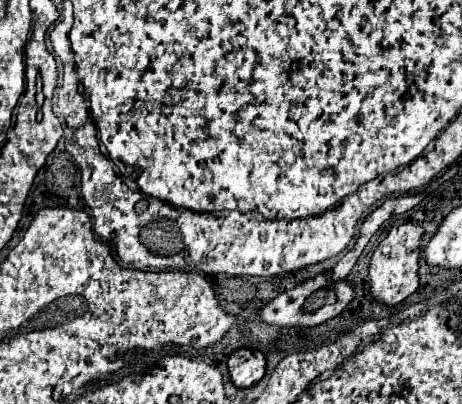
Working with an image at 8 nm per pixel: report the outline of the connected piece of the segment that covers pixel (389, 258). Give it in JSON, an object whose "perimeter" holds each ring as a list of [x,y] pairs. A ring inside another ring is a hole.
{"perimeter":[[[403,223],[389,231],[389,235],[379,243],[371,257],[369,277],[371,277],[371,293],[373,297],[385,301],[387,305],[397,305],[405,297],[409,297],[419,287],[419,247],[425,229],[421,225]]]}

